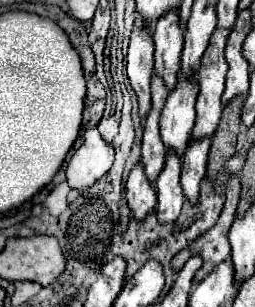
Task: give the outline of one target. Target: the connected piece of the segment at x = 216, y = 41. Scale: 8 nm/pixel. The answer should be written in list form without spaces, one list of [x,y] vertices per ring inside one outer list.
[[[216,29],[212,33],[210,45],[202,55],[200,67],[196,71],[196,79],[200,83],[200,93],[196,97],[196,125],[192,135],[196,139],[200,137],[212,137],[216,131],[216,125],[222,115],[222,91],[224,91],[224,79],[226,79],[226,59],[224,59],[224,45],[232,29]]]

